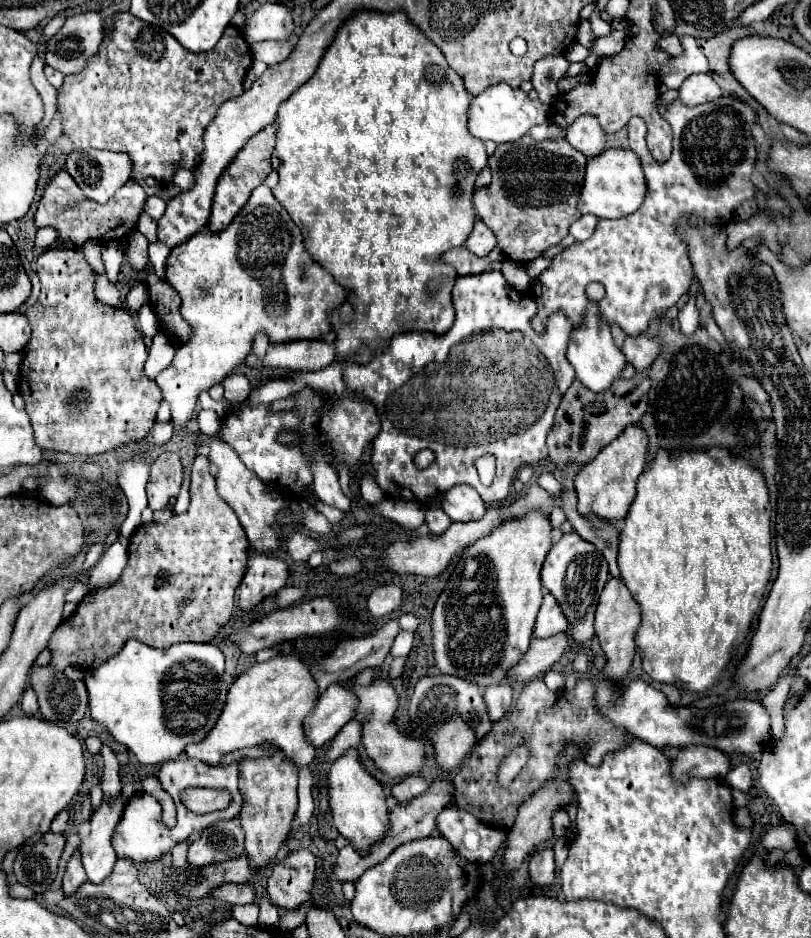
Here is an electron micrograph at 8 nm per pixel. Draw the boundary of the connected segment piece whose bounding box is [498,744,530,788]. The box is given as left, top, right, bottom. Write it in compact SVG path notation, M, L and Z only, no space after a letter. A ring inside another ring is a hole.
M518 746L514 750L510 750L502 762L500 762L500 768L498 768L498 784L502 788L508 788L512 784L512 780L516 778L516 774L524 768L526 760L528 760L528 754L530 754L530 748L528 746Z

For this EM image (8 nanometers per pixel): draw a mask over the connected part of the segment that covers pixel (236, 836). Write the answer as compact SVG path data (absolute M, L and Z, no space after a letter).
M222 820L190 842L188 864L194 868L232 860L244 852L244 832L238 820Z

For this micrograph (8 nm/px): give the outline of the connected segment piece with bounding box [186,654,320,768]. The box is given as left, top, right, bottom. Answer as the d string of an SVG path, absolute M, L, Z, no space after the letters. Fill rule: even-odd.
M280 654L272 660L256 662L248 672L234 680L220 720L198 746L186 748L186 756L216 766L226 752L270 742L284 750L284 754L292 758L296 766L308 766L316 754L316 748L304 740L304 716L316 708L318 698L318 684L308 662L300 654Z

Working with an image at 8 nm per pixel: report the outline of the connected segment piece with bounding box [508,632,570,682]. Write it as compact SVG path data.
M560 632L560 634L544 638L544 640L534 638L530 642L530 648L524 654L524 658L508 672L508 676L518 682L534 680L536 676L546 672L548 666L552 666L560 660L568 642L570 642L570 636L566 632Z

